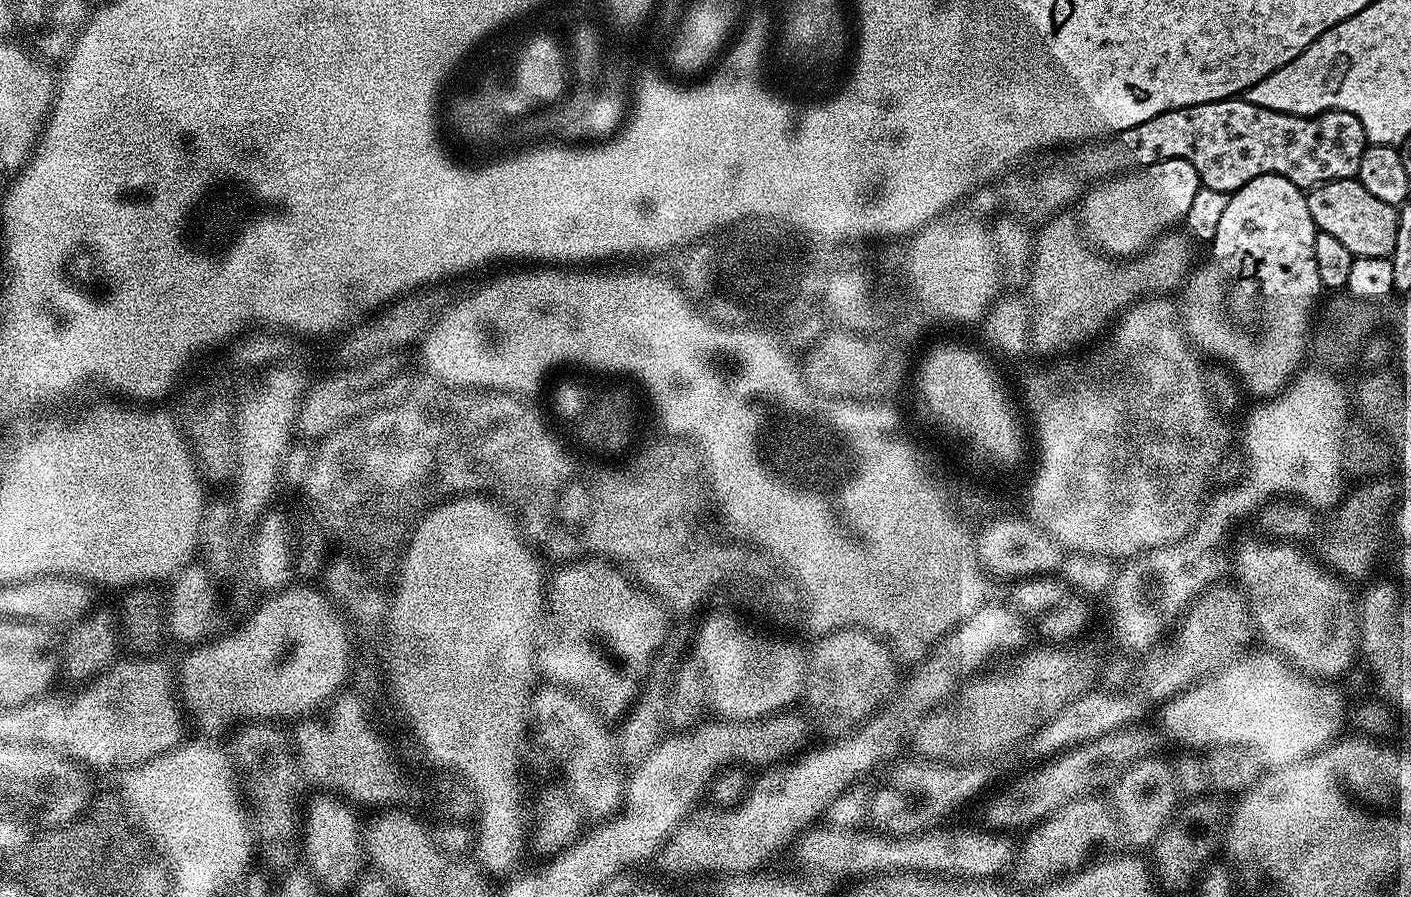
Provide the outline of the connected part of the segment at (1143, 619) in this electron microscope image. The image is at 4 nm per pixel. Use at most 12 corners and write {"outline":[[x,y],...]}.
{"outline":[[1301,367],[1244,420],[1243,476],[1110,589],[1143,657],[1226,568],[1273,498],[1342,499],[1350,396]]}

